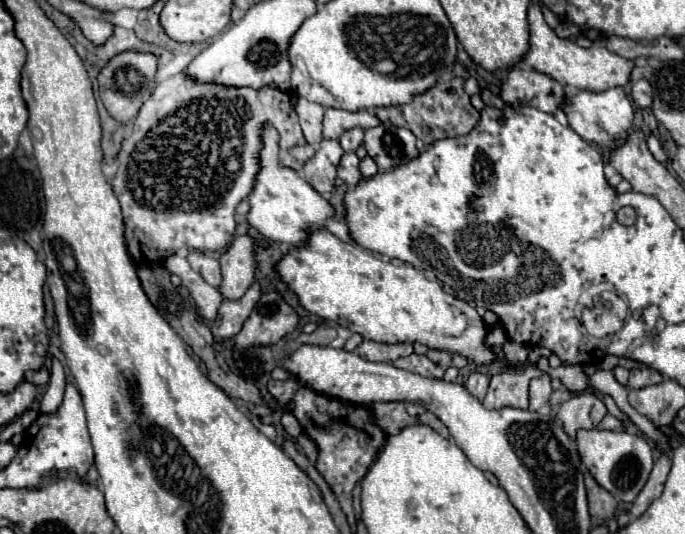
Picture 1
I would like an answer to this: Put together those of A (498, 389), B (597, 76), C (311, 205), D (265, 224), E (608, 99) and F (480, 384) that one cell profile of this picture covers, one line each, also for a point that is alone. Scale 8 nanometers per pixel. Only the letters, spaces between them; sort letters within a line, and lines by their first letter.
A
B
C D
E
F

